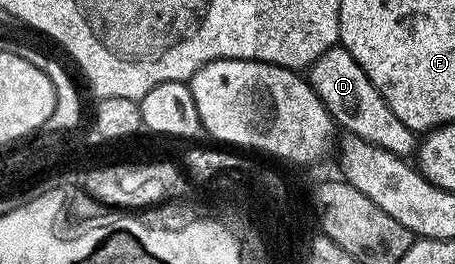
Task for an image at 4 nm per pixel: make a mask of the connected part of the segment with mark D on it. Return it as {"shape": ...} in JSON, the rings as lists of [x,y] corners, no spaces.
{"shape":[[[339,44],[321,55],[307,72],[309,84],[327,106],[334,123],[348,135],[357,136],[369,144],[395,153],[397,156],[412,157],[419,146],[416,133],[410,131],[405,123],[387,105],[366,72],[352,58],[350,52]]]}

